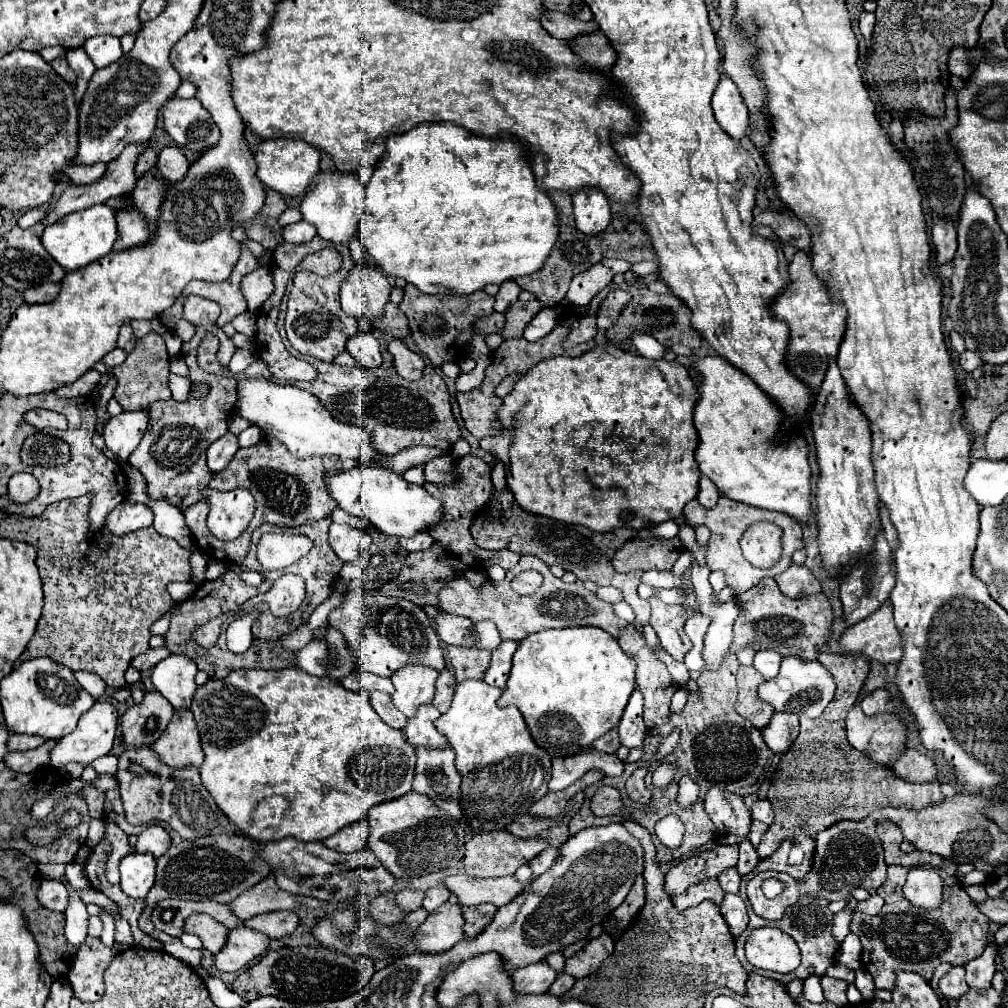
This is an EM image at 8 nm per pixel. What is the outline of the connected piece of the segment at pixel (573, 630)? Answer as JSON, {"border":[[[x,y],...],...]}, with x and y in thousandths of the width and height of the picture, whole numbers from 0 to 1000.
{"border":[[[563,622],[563,624],[544,624],[524,630],[510,648],[508,666],[504,680],[494,693],[494,701],[510,699],[518,705],[522,719],[530,735],[550,749],[569,749],[579,741],[587,739],[593,731],[613,719],[619,699],[629,686],[631,658],[617,646],[613,636],[593,622]]]}

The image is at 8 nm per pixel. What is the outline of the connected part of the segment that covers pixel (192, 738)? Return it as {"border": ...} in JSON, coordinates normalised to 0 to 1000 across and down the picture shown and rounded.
{"border":[[[190,705],[183,707],[183,711],[173,709],[167,723],[155,733],[155,737],[151,737],[151,745],[167,761],[196,763],[202,755],[202,747],[198,741],[198,731]]]}

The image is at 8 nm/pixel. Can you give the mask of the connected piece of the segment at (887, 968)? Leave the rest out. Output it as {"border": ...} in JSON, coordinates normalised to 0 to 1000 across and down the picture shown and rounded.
{"border":[[[895,858],[881,860],[881,872],[875,880],[871,880],[871,888],[879,894],[875,904],[867,910],[861,910],[861,918],[865,920],[865,928],[855,932],[855,957],[867,969],[871,981],[885,983],[889,977],[889,963],[905,963],[923,973],[927,961],[935,955],[942,957],[958,957],[960,953],[974,947],[978,941],[978,910],[964,898],[964,892],[958,888],[948,870],[933,864],[937,874],[937,890],[931,904],[925,902],[909,902],[895,886],[899,866],[903,862]]]}

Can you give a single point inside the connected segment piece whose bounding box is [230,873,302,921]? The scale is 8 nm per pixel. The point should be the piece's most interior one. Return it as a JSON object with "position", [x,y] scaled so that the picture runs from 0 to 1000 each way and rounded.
{"position":[264,889]}

